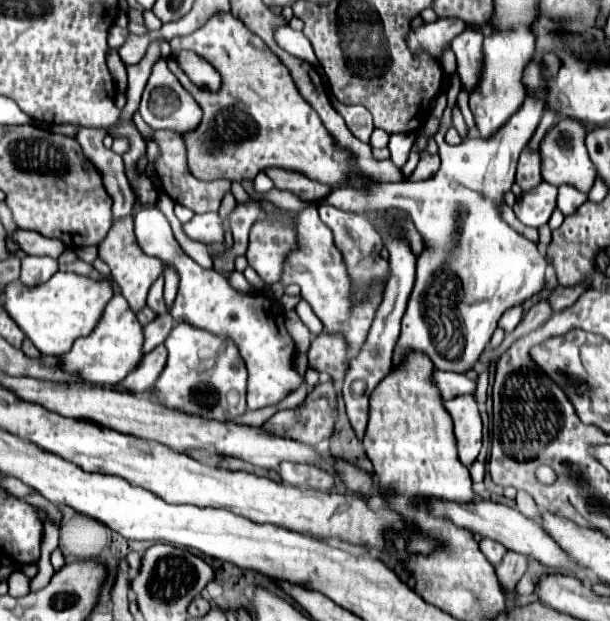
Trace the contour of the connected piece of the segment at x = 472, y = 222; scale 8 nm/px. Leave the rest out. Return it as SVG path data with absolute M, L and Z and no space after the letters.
M455 74L451 75L450 82L447 107L439 134L435 136L441 152L441 168L433 178L399 184L379 182L365 190L333 188L321 204L365 214L365 210L379 210L383 202L389 202L391 208L409 214L423 236L425 250L417 258L417 280L401 322L393 364L401 360L407 348L415 348L423 350L437 370L465 374L479 360L503 312L527 302L545 286L545 270L551 260L539 252L535 242L523 238L501 220L497 204L511 190L519 154L531 140L547 106L539 98L525 98L507 126L501 126L491 138L469 138L459 146L449 146L444 140L444 129L451 127L452 109L461 87Z

